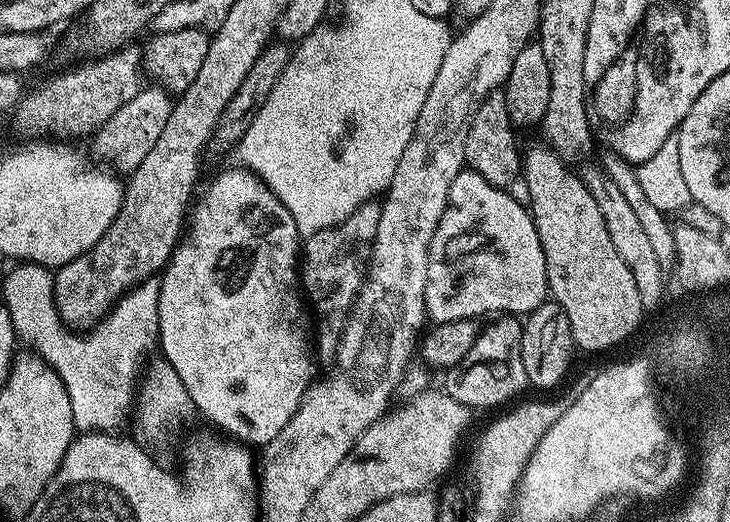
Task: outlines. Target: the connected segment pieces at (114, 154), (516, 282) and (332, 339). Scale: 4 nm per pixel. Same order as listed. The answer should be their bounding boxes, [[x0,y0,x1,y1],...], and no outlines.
[[94,87,173,174],[424,170,549,325],[298,199,380,361]]

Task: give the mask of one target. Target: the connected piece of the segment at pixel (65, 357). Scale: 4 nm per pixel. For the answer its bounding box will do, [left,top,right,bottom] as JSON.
[3,262,160,433]

